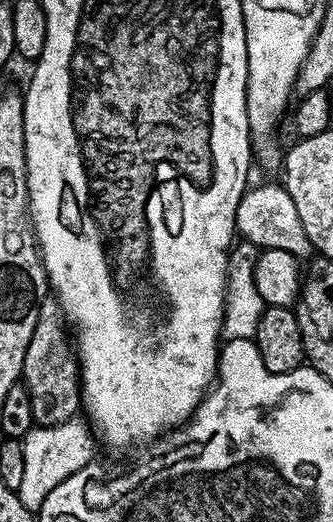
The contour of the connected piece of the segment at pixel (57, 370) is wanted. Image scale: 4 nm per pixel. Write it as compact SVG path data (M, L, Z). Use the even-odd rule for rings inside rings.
M57 300L43 301L42 314L36 319L32 339L28 342L28 351L24 354L24 367L20 378L30 396L35 426L59 425L75 420L80 413L80 362L71 334L66 334L62 325L64 326L64 321L60 316Z

